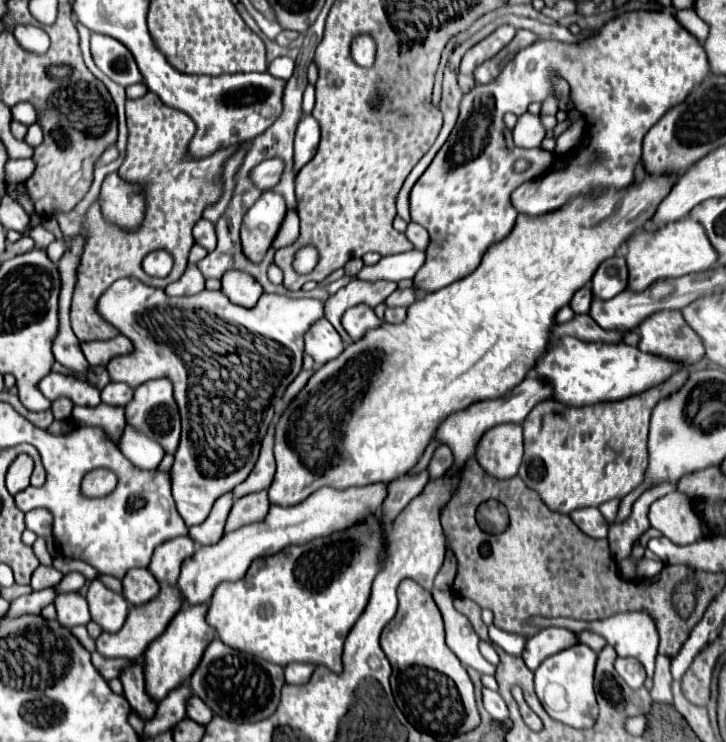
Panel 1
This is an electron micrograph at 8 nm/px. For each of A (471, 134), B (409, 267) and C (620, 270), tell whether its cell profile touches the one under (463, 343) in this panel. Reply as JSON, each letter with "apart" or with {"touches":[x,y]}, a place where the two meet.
{"A":{"touches":[502,240]},"B":"apart","C":{"touches":[598,265]}}

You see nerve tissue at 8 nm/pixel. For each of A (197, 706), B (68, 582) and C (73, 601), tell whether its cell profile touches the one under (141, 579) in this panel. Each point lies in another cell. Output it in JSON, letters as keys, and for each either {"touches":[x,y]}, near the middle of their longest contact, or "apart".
{"A":"apart","B":"apart","C":"apart"}

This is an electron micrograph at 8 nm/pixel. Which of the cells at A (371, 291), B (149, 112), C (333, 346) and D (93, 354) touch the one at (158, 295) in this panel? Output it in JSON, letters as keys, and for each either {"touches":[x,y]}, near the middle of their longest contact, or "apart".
{"A":{"touches":[323,308]},"B":{"touches":[108,287]},"C":{"touches":[307,332]},"D":{"touches":[122,353]}}

